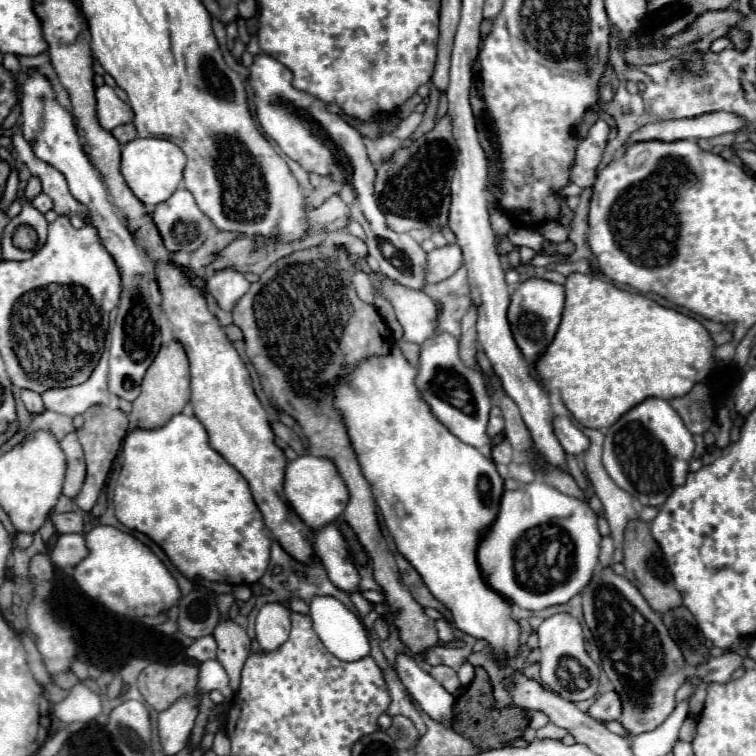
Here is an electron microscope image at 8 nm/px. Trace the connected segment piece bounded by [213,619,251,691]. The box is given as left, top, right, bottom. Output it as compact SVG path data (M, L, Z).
M231 619L219 621L219 627L215 627L213 637L215 637L217 649L219 649L217 651L217 661L225 667L225 671L231 679L231 687L233 687L233 691L237 691L243 663L249 657L251 639L247 637L245 629Z

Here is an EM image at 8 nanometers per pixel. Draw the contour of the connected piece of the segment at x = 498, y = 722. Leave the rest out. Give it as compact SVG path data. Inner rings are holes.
M477 667L475 669L475 679L471 681L471 685L465 689L465 693L461 693L461 697L455 703L455 723L453 729L461 735L467 735L471 741L475 741L483 751L485 749L495 749L495 747L503 747L505 743L519 739L521 733L527 727L527 719L525 713L517 707L505 707L505 709L495 709L493 707L493 687L489 681L489 675L485 673L485 669Z

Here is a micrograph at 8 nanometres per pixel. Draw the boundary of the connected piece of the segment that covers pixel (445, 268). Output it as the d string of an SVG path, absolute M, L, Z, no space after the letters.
M457 243L435 249L427 257L427 283L449 279L463 265L463 251Z

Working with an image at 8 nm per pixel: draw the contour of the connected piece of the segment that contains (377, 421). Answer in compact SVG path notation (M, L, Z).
M393 347L393 351L385 357L371 357L363 361L355 369L353 379L345 379L337 387L335 407L345 419L347 433L357 453L363 475L373 487L373 497L383 513L384 523L399 553L415 567L433 597L451 611L455 629L463 631L469 637L485 639L495 661L517 657L521 649L521 629L519 621L513 619L511 603L503 599L503 595L487 587L487 581L479 571L479 563L475 563L479 539L483 539L483 531L491 527L499 511L499 499L505 491L503 479L491 459L483 457L475 447L459 441L433 417L427 403L417 393L417 387L413 383L415 375L417 369L407 363L397 347Z

